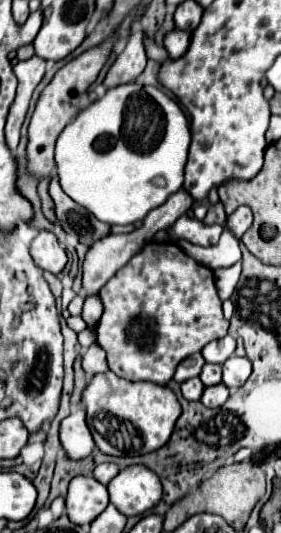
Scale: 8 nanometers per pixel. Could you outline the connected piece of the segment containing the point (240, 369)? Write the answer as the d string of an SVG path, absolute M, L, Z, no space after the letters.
M230 357L222 365L222 383L230 389L238 389L246 383L252 373L252 363L248 357Z

